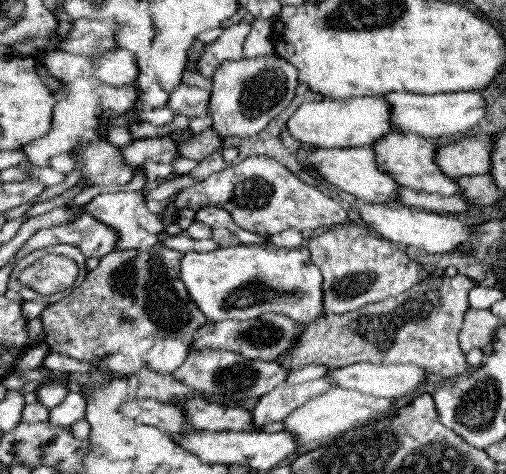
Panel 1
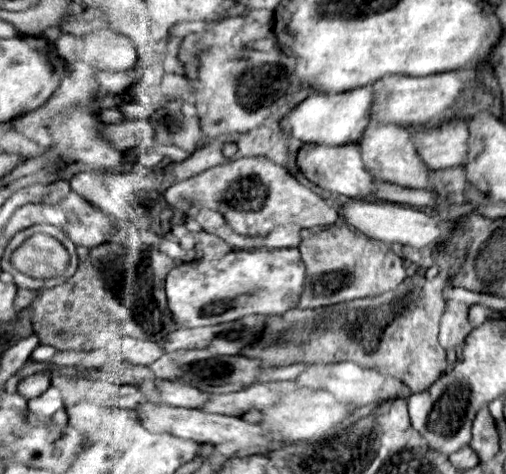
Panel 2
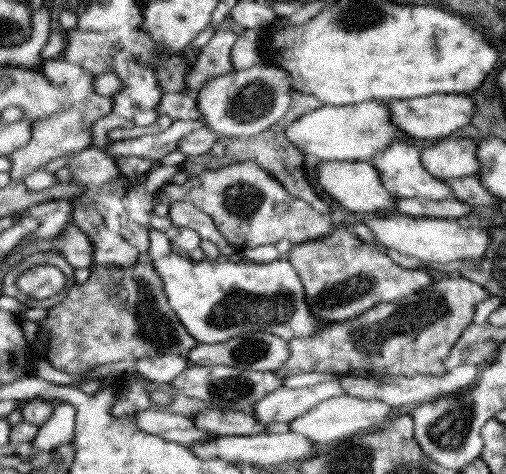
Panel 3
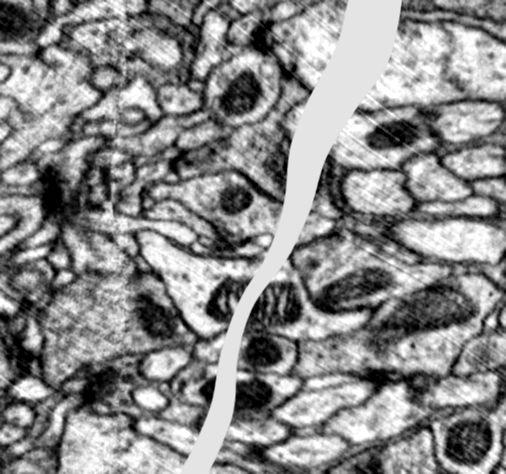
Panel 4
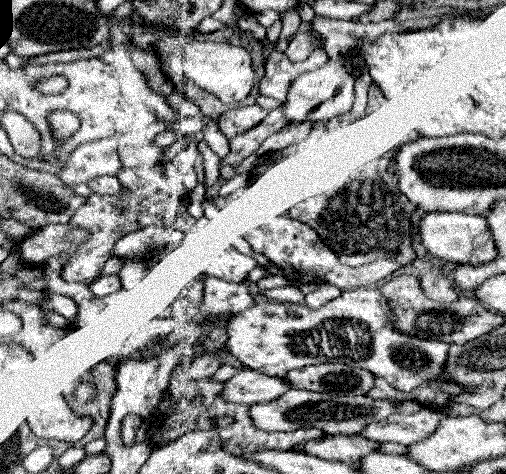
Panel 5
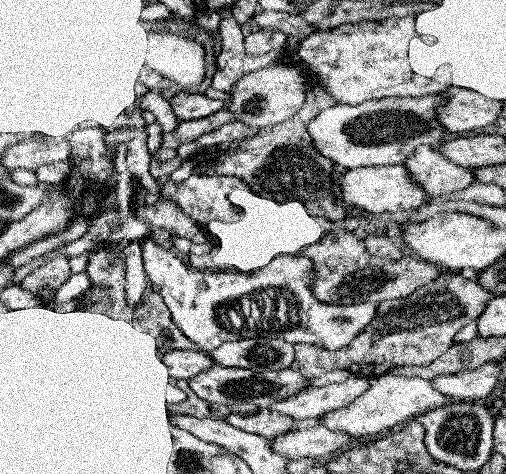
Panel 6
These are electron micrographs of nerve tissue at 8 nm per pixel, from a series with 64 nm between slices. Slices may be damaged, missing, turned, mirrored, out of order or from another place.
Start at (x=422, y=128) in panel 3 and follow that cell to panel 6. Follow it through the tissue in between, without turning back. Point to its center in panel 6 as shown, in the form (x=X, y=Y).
(x=473, y=109)

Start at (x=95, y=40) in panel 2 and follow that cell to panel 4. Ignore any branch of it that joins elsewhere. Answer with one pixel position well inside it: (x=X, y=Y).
(x=106, y=79)

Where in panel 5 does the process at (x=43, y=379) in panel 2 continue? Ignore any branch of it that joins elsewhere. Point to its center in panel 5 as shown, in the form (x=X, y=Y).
(x=89, y=467)

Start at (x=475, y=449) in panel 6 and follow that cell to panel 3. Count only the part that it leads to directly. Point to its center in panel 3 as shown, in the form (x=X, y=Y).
(x=449, y=432)

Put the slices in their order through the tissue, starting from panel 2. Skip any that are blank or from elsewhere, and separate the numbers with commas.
2, 1, 3, 4, 6, 5

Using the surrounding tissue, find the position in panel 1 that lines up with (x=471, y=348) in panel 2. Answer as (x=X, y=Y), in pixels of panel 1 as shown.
(x=497, y=342)

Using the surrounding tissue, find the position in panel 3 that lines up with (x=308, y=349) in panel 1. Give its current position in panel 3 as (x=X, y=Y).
(x=288, y=359)

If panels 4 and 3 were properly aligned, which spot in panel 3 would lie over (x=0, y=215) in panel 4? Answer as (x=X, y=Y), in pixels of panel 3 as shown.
(x=24, y=217)

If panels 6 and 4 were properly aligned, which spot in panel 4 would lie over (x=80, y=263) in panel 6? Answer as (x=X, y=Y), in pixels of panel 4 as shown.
(x=60, y=261)

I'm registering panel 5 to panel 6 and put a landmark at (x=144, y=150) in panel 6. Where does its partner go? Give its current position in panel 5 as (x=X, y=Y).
(x=194, y=170)

